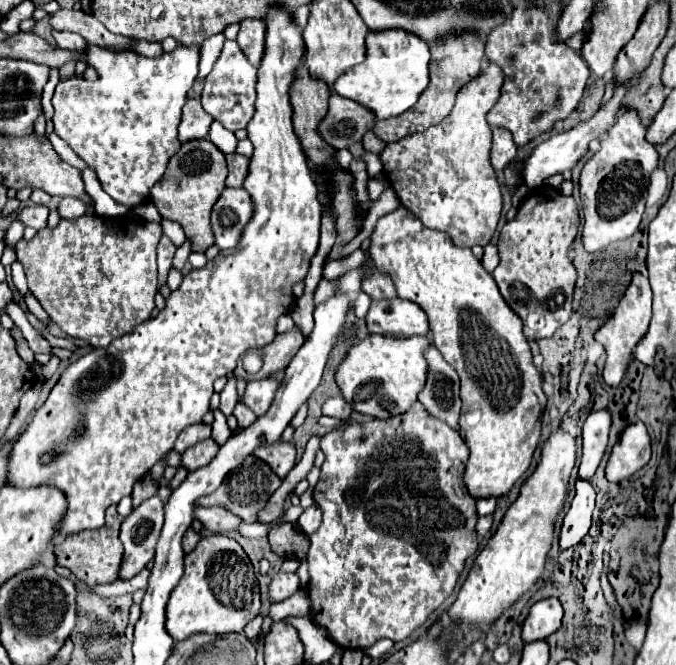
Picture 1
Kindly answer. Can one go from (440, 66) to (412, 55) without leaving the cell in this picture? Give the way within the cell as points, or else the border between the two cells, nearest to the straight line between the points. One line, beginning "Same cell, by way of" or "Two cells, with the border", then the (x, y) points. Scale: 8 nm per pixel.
Two cells, with the border (376, 121), (397, 117), (403, 114), (403, 112), (408, 112), (409, 108), (413, 108), (417, 104), (421, 94), (429, 87), (430, 43)

